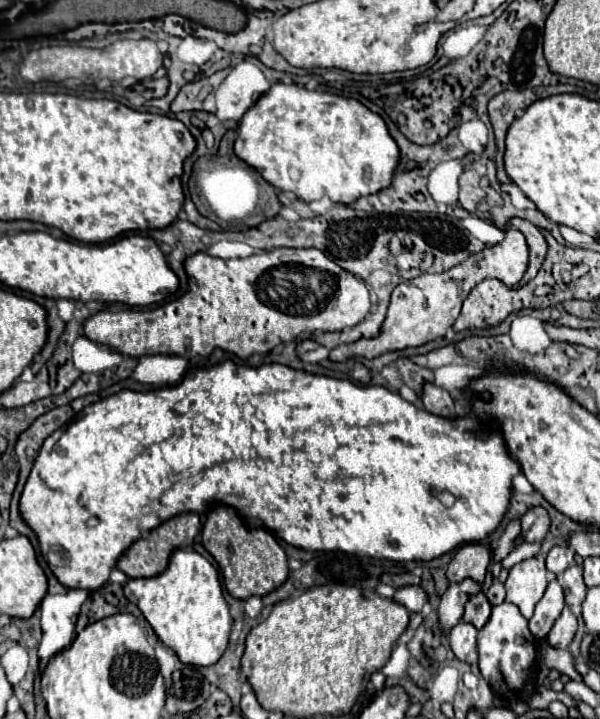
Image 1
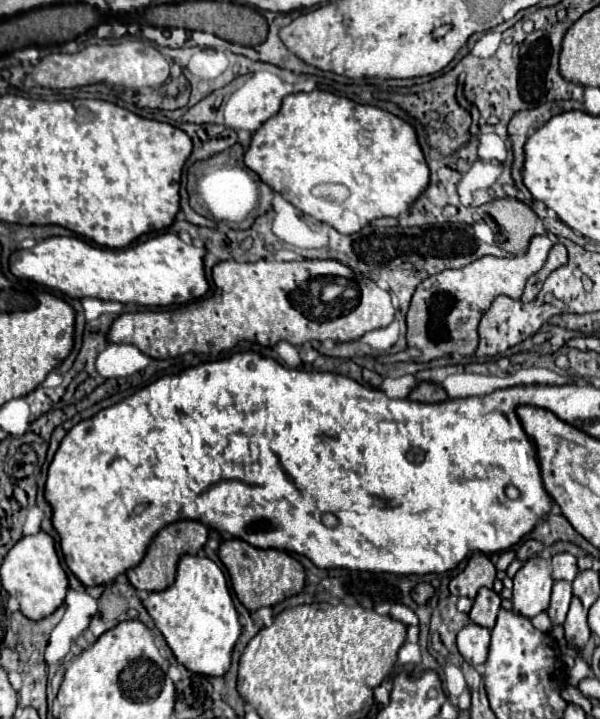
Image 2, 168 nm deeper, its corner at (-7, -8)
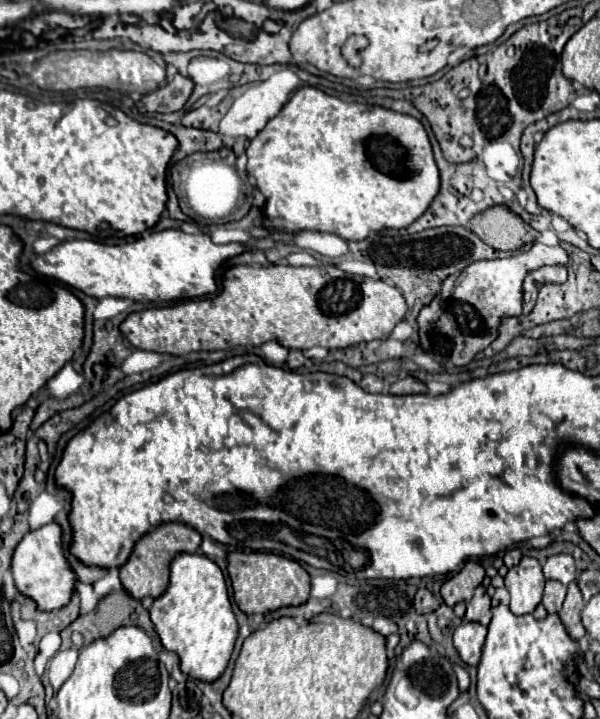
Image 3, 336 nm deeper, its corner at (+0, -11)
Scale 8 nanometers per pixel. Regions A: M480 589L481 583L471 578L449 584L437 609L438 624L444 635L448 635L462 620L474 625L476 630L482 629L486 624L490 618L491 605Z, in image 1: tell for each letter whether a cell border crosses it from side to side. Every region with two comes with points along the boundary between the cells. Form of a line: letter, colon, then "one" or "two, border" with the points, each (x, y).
A: two, border (481, 592), (474, 594), (465, 603), (462, 613), (463, 619)

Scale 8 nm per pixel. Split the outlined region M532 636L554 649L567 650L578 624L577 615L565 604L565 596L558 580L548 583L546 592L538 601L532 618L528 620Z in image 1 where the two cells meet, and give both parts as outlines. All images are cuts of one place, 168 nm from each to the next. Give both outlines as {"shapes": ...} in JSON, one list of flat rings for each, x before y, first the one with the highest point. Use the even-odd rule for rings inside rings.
{"shapes":[[[558,580,550,581,542,599,534,608,532,618,528,620,529,631,535,640,544,642,565,606,565,596,561,585]],[[564,607,560,617,554,622,554,626,550,629,544,643,554,647,554,649,567,650,570,646,574,634,578,628,577,615,573,613,571,608]]]}

